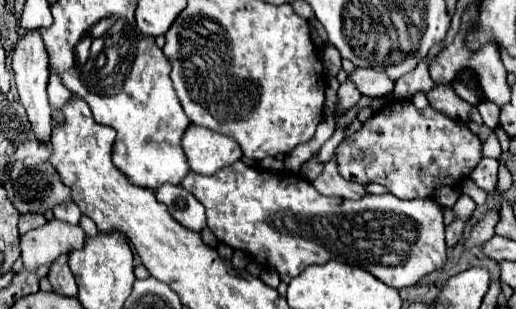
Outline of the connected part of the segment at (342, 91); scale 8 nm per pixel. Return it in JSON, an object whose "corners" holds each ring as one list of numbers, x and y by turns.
{"corners":[[351,80,343,82,337,94,339,94,339,108,341,108,341,110,347,110,347,108,355,106,355,104,361,100,361,92,357,90,355,82,351,82]]}

